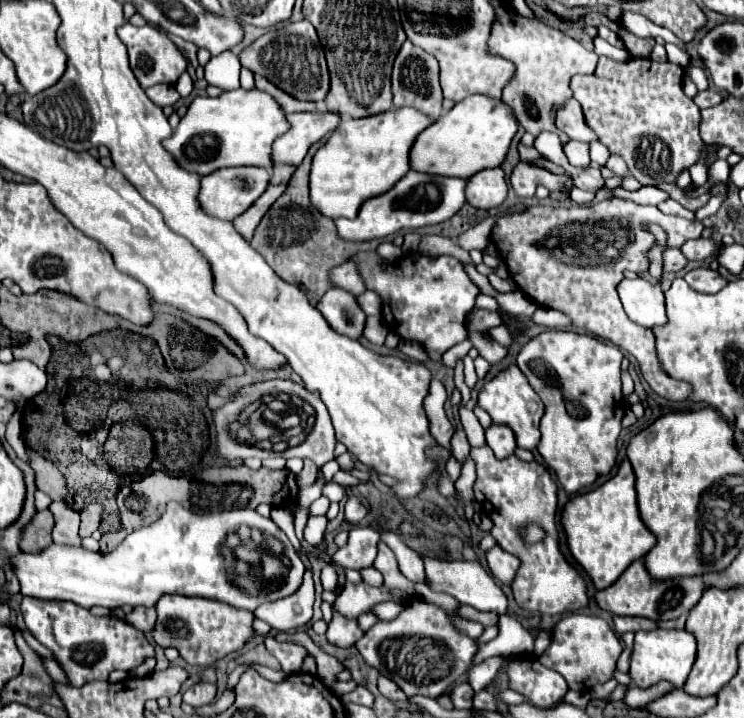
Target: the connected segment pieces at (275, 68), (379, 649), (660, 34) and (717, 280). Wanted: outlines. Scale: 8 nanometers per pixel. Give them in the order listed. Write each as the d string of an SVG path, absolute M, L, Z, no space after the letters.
M307 19L271 29L269 33L259 37L255 43L251 43L241 53L239 59L243 67L265 77L275 87L279 87L285 93L291 93L299 101L313 101L313 103L325 101L331 89L331 77L329 77L323 47L319 43L315 27Z
M413 597L393 621L375 623L355 647L371 667L395 681L405 695L425 697L437 697L457 683L477 653L477 643L455 629L449 613L421 597Z
M623 11L619 17L619 27L623 27L625 31L633 33L640 38L654 38L663 39L665 43L673 43L685 50L685 42L681 41L674 33L659 27L655 23L651 23L647 17L643 15L635 15L631 11Z
M697 267L697 269L691 269L687 275L685 275L685 281L701 291L701 293L717 293L721 291L727 281L719 275L719 271L711 271L709 267Z

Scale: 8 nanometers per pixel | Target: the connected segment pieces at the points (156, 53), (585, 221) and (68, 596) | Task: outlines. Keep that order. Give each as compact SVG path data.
M125 23L117 33L119 33L119 39L125 43L125 47L129 49L131 69L133 69L133 73L135 73L135 77L143 89L159 85L159 83L175 85L179 75L187 69L185 57L177 51L177 47L169 41L169 37L163 33L157 33L153 27L149 27L149 25L133 27L133 25Z
M603 199L589 207L527 207L521 213L503 215L491 229L491 241L507 265L515 285L537 305L565 313L575 329L593 333L613 345L629 351L641 367L641 375L649 387L669 399L683 401L691 389L665 373L659 363L655 335L649 329L639 329L623 311L617 285L623 271L647 271L647 253L655 247L655 237L645 225L659 225L667 233L667 247L681 247L689 239L699 239L703 233L701 221L689 221L675 215L665 215L657 207L637 205L629 199Z
M169 503L165 513L155 523L129 533L125 537L125 541L107 555L93 553L93 551L87 551L83 547L51 543L41 553L35 553L35 555L17 553L17 555L9 557L9 565L11 565L11 571L17 575L17 581L21 585L21 595L35 597L35 599L45 599L45 601L71 601L71 603L75 603L79 607L85 607L85 609L91 609L95 605L107 607L107 609L115 609L115 607L123 607L123 605L155 607L155 603L163 595L175 593L175 595L197 595L197 597L207 597L207 599L219 599L219 601L225 601L229 605L255 611L261 603L277 601L277 599L283 599L283 597L295 593L299 589L299 585L303 583L305 567L303 567L303 563L297 555L287 557L289 561L277 563L279 569L275 569L277 571L275 579L267 581L267 589L239 589L239 587L235 587L231 583L229 573L225 571L225 567L233 567L233 563L227 561L227 557L225 557L225 545L229 545L227 539L241 525L251 527L251 529L255 529L255 527L275 527L275 537L283 537L281 529L275 525L275 521L271 517L263 517L263 515L259 517L259 513L255 509L235 509L235 511L223 511L223 513L193 515L191 511L183 509L179 503Z

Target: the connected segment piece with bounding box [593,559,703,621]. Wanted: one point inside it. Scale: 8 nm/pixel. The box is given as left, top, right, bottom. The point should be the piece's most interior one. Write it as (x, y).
(634, 594)

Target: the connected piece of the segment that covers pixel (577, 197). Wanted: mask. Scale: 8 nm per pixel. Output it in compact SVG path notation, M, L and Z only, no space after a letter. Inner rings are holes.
M573 187L570 198L571 201L577 203L577 205L589 205L589 203L595 201L595 193L591 193L591 191L581 191L581 189Z

